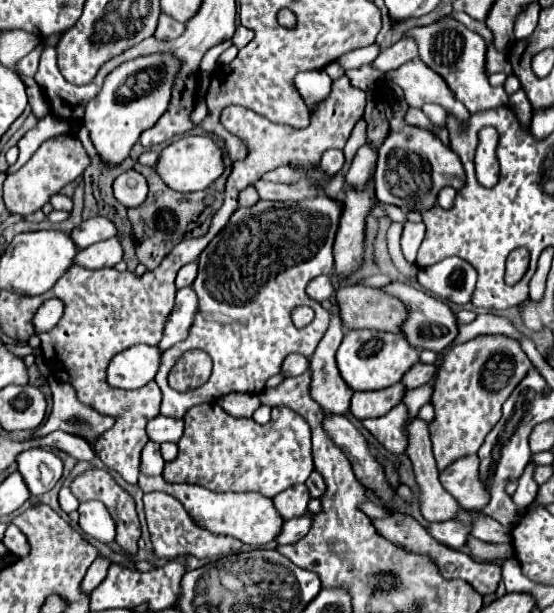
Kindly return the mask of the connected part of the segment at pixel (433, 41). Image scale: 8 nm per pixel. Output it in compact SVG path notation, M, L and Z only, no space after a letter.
M443 17L441 21L427 25L427 27L411 29L407 35L415 37L419 45L421 61L447 81L455 97L464 104L469 113L493 109L499 105L508 105L509 95L505 93L505 89L489 85L487 71L485 71L487 43L481 35L469 31L463 23L457 23L451 17Z

